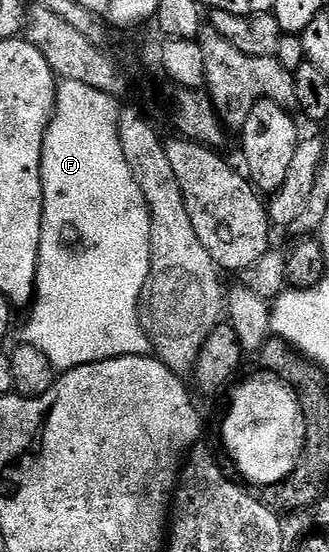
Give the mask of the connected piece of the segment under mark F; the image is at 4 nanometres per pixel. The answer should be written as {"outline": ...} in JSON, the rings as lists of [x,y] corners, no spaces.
{"outline":[[[64,80],[56,94],[55,118],[47,129],[47,144],[43,146],[43,239],[39,252],[39,264],[44,274],[51,273],[51,289],[40,292],[40,300],[30,310],[31,318],[23,329],[22,344],[37,347],[49,359],[57,371],[76,369],[89,363],[97,363],[114,357],[141,357],[152,352],[151,340],[147,337],[144,318],[141,316],[141,302],[145,297],[147,280],[151,274],[151,209],[125,159],[123,140],[119,137],[119,116],[121,105],[116,98],[105,91],[87,87],[85,83]]]}

